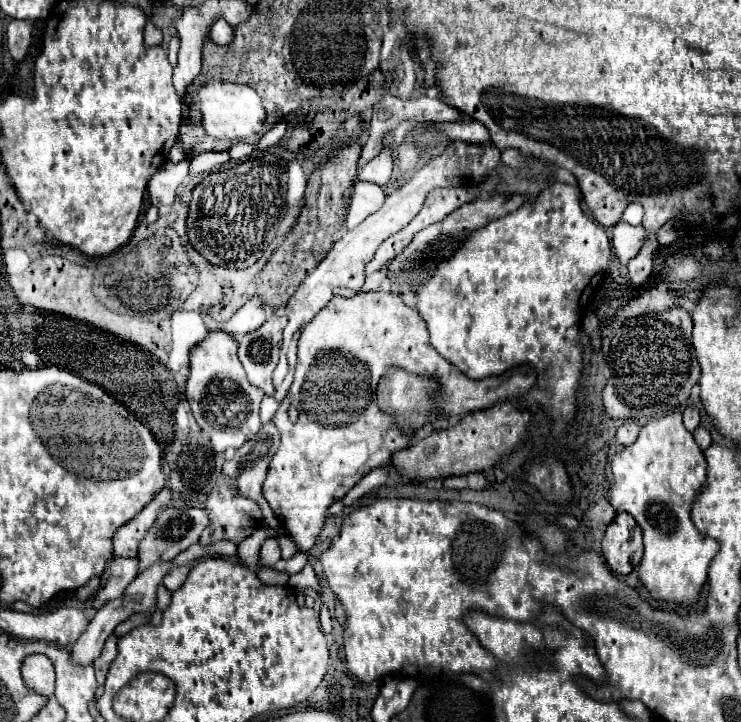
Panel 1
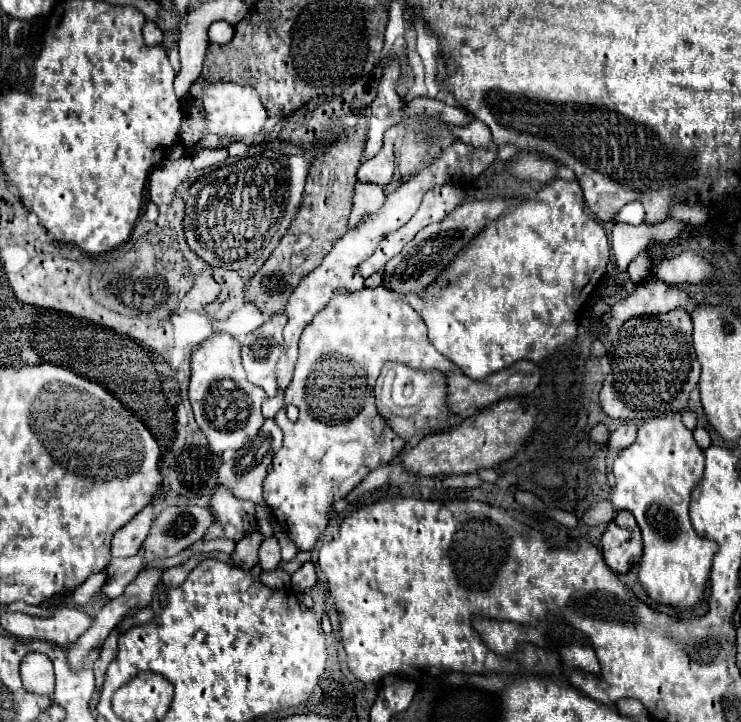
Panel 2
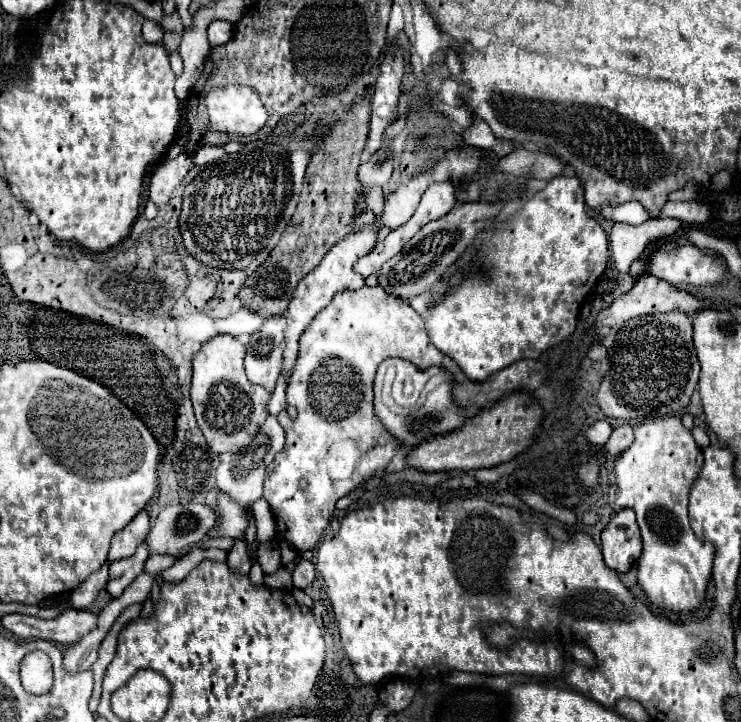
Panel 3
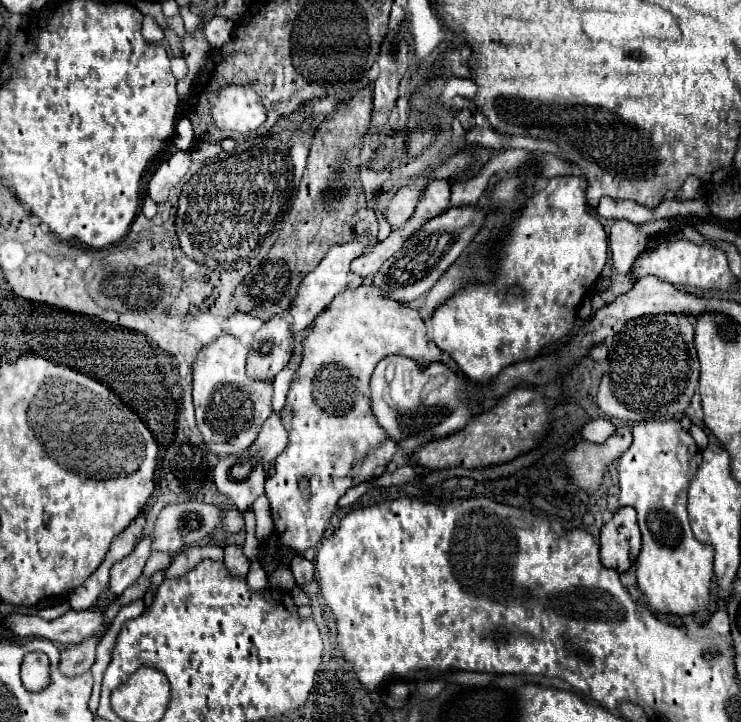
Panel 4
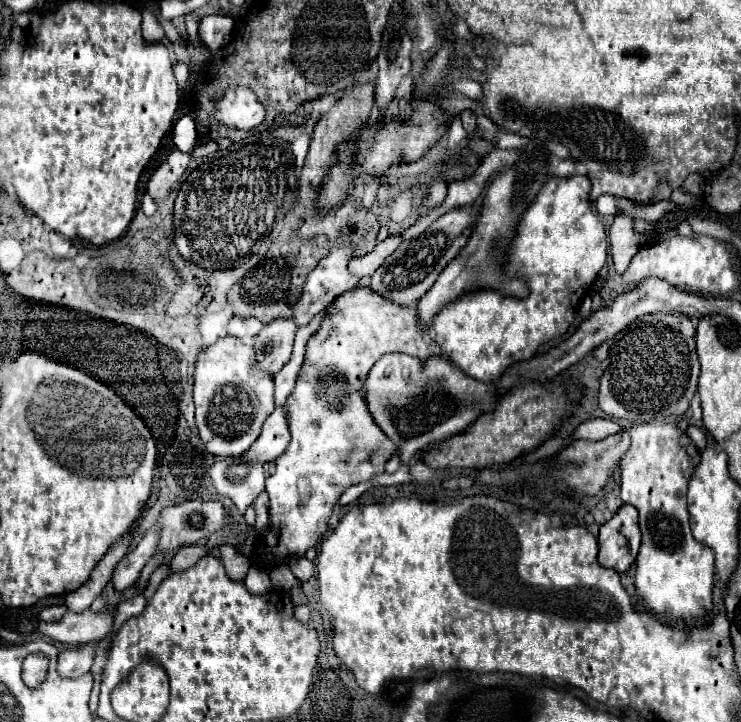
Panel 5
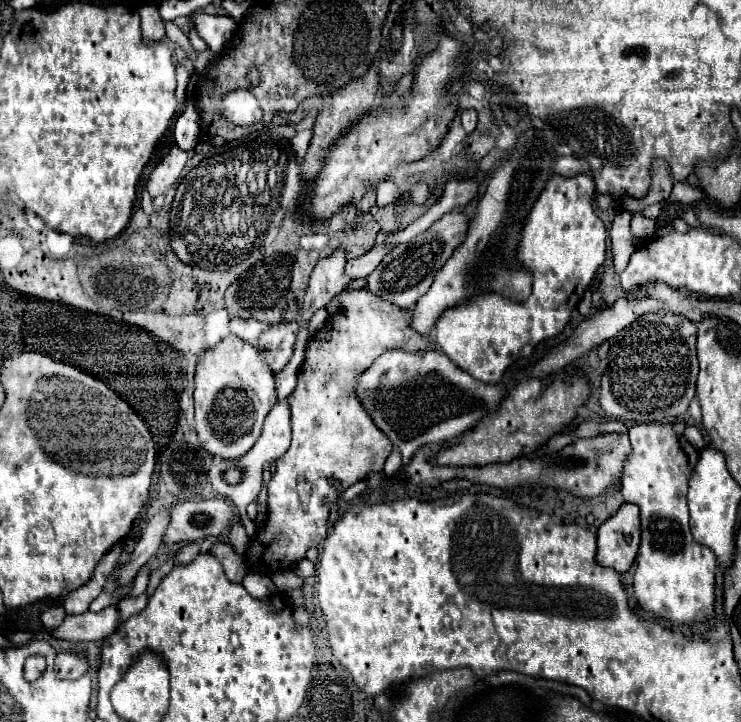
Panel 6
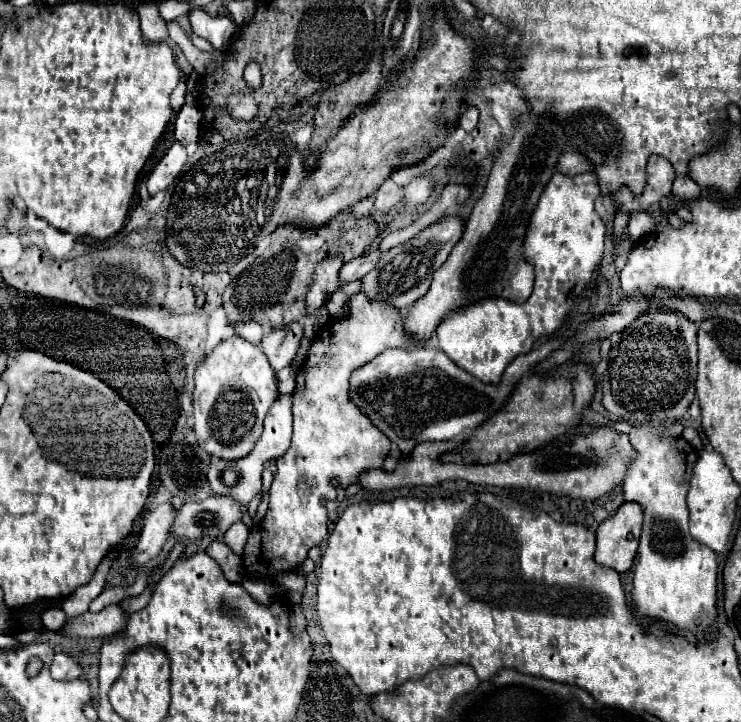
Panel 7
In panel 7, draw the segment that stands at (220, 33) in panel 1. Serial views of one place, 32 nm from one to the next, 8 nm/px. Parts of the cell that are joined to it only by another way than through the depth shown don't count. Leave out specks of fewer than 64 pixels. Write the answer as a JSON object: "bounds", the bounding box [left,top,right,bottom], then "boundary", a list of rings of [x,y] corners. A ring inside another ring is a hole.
{"bounds":[188,10,236,50],"boundary":[[[190,10],[188,13],[191,28],[202,36],[204,40],[208,40],[214,50],[224,50],[228,48],[228,44],[232,42],[232,36],[236,32],[236,24],[226,18],[226,16],[210,16],[204,10]]]}

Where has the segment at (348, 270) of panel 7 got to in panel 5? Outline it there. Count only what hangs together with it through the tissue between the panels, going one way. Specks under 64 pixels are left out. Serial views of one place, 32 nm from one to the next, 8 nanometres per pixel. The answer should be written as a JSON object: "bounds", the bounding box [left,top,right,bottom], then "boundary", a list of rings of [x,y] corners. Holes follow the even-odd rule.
{"bounds":[348,232,402,276],"boundary":[[[394,232],[384,242],[378,242],[370,254],[352,258],[348,264],[348,270],[356,276],[372,276],[372,272],[376,272],[376,268],[380,268],[386,256],[392,254],[400,244],[402,244],[402,232]]]}

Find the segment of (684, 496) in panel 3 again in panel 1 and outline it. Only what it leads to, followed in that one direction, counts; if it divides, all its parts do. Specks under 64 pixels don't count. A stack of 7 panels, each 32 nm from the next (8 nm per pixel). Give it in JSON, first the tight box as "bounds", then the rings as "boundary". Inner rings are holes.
{"bounds":[606,412,720,604],"boundary":[[[682,412],[650,420],[634,444],[612,458],[614,484],[606,498],[618,510],[626,510],[644,534],[644,556],[638,566],[640,582],[656,600],[692,604],[706,584],[708,566],[720,550],[718,540],[704,536],[690,518],[692,502],[706,484],[706,458],[682,424]]]}

